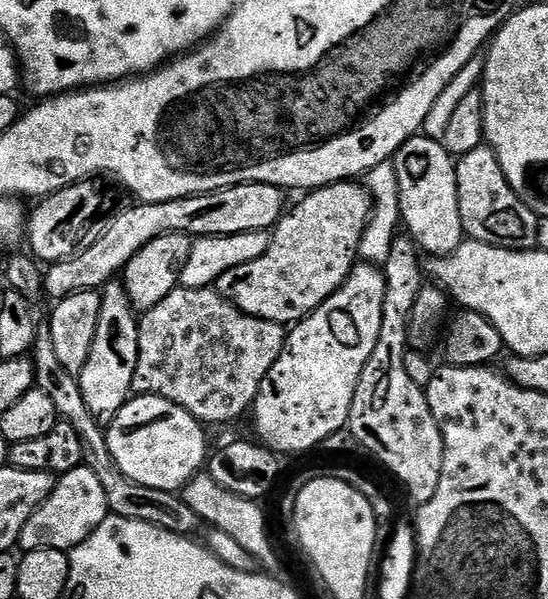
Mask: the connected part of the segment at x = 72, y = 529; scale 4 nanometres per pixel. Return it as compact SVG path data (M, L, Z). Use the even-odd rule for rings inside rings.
M83 464L76 466L71 472L60 475L54 481L51 496L47 496L47 500L43 500L39 508L35 508L31 520L23 524L20 549L25 552L31 550L68 552L87 541L107 517L110 517L110 512L103 484L99 484L99 479L96 478L95 472L91 472L91 468Z

